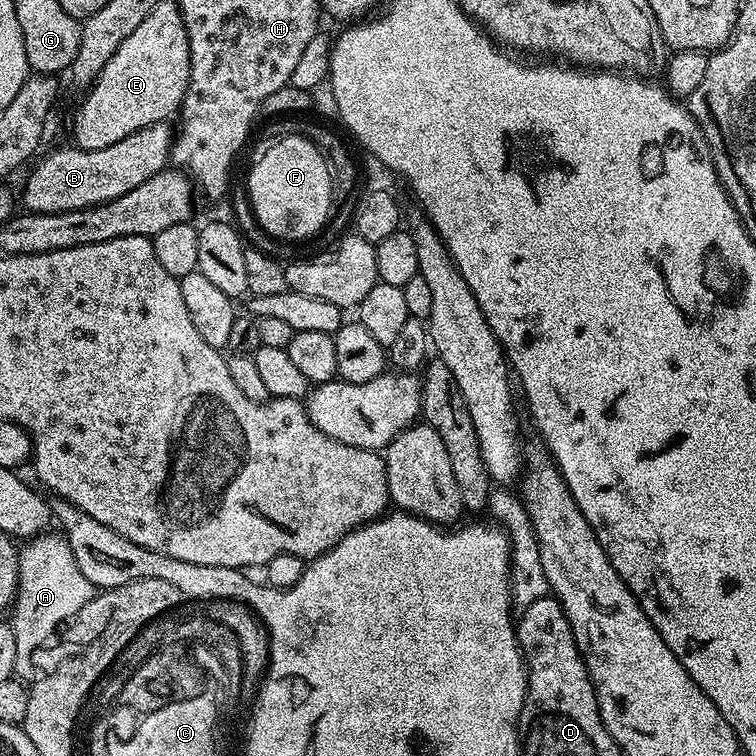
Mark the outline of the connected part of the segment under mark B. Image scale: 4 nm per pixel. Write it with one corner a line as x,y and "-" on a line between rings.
165,122
146,126
134,134
126,134
122,142
114,142
114,146
106,146
102,150
69,146
49,156
41,155
27,169
28,177
24,180
24,193
19,193
19,203
23,207
25,204
28,212
69,212
92,208
95,204
122,198
122,194
130,194
134,186
142,186
146,178
154,178
154,174
169,167
174,139
174,128
170,125

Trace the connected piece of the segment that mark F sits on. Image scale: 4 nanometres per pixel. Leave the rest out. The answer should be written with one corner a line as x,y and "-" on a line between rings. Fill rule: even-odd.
305,135
282,136
272,142
249,170
246,185
258,223
282,241
295,242
314,235
327,222
334,206
325,153

